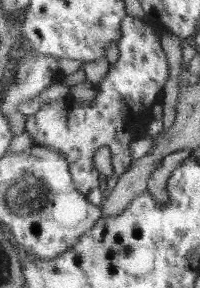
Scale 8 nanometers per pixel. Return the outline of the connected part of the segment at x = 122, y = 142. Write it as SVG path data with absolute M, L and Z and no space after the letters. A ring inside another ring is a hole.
M126 17L122 23L122 40L118 44L119 59L110 67L108 76L99 83L94 105L76 105L67 95L50 104L41 105L37 112L27 116L25 131L34 147L58 150L69 160L69 168L77 188L90 203L101 206L108 198L109 188L94 163L100 147L110 149L112 169L116 177L125 174L135 159L131 154L132 141L148 133L154 105L161 103L164 87L170 78L170 64L157 29L138 17Z

